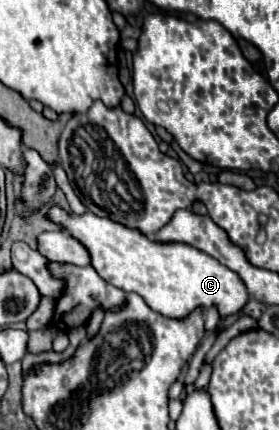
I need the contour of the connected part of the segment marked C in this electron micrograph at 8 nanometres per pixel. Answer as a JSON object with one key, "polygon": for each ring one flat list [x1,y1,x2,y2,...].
{"polygon":[[52,207,50,219,60,223,90,251,92,267,104,281,126,293,138,293,150,309,164,317,186,319,190,311,216,307,220,319,226,319,240,313,250,299,246,285,234,275,234,271,192,245,156,243,136,229,128,229,88,211,84,215,68,215,60,207]]}

